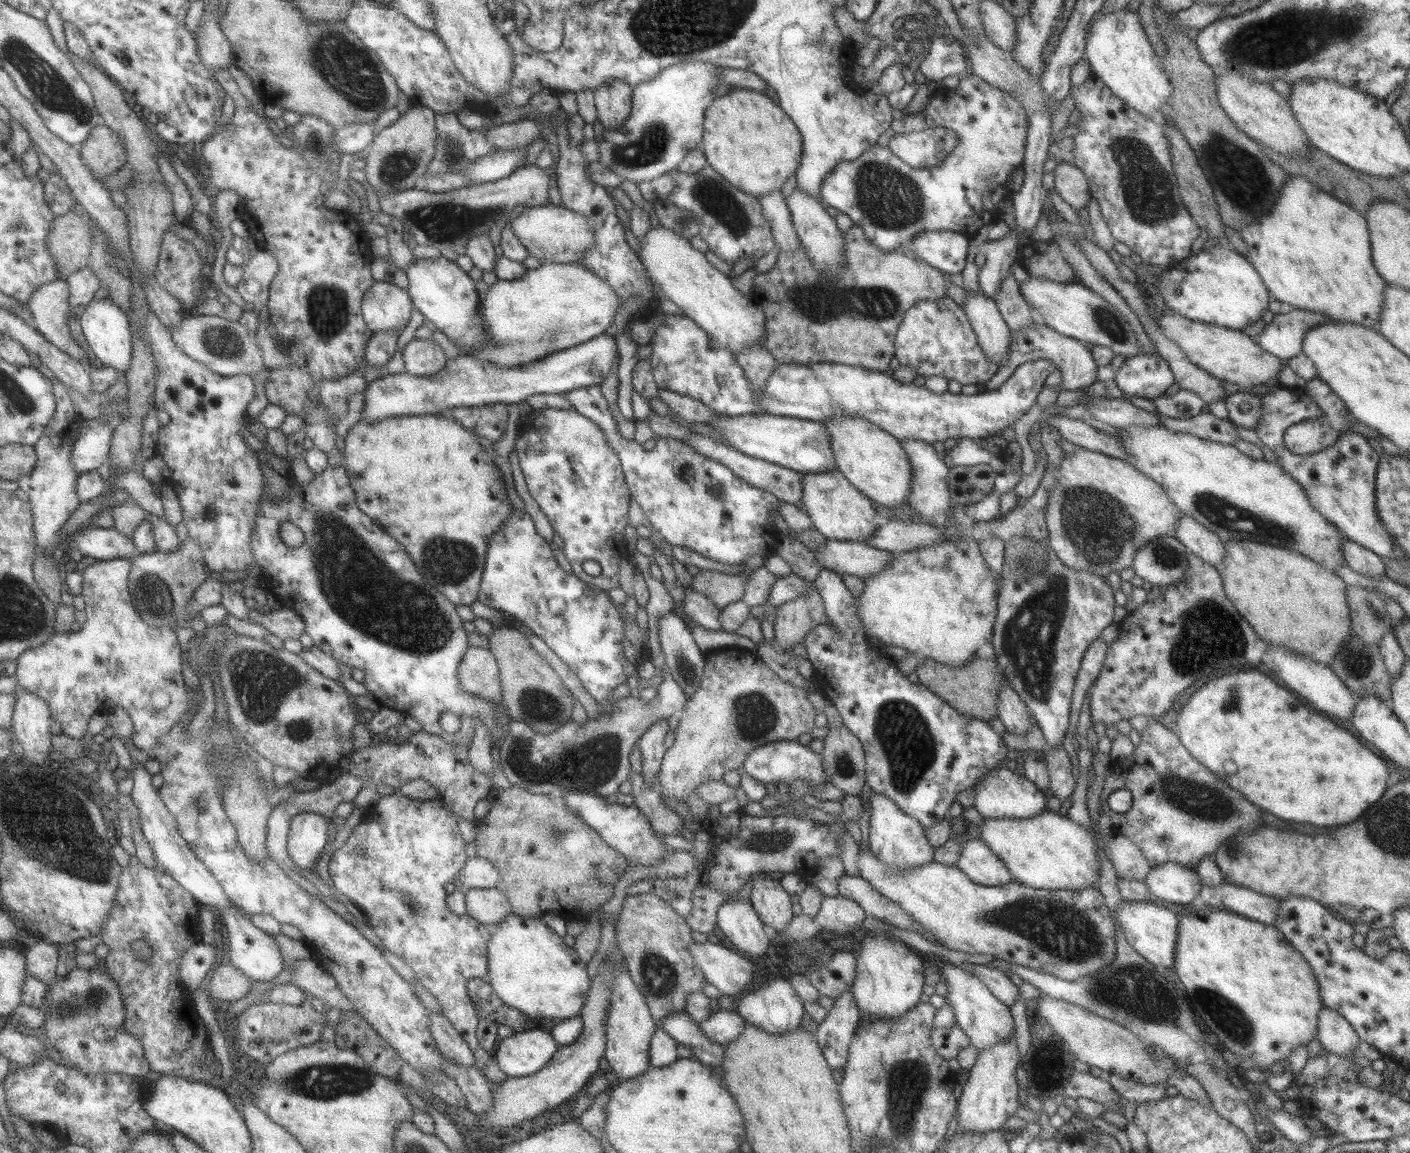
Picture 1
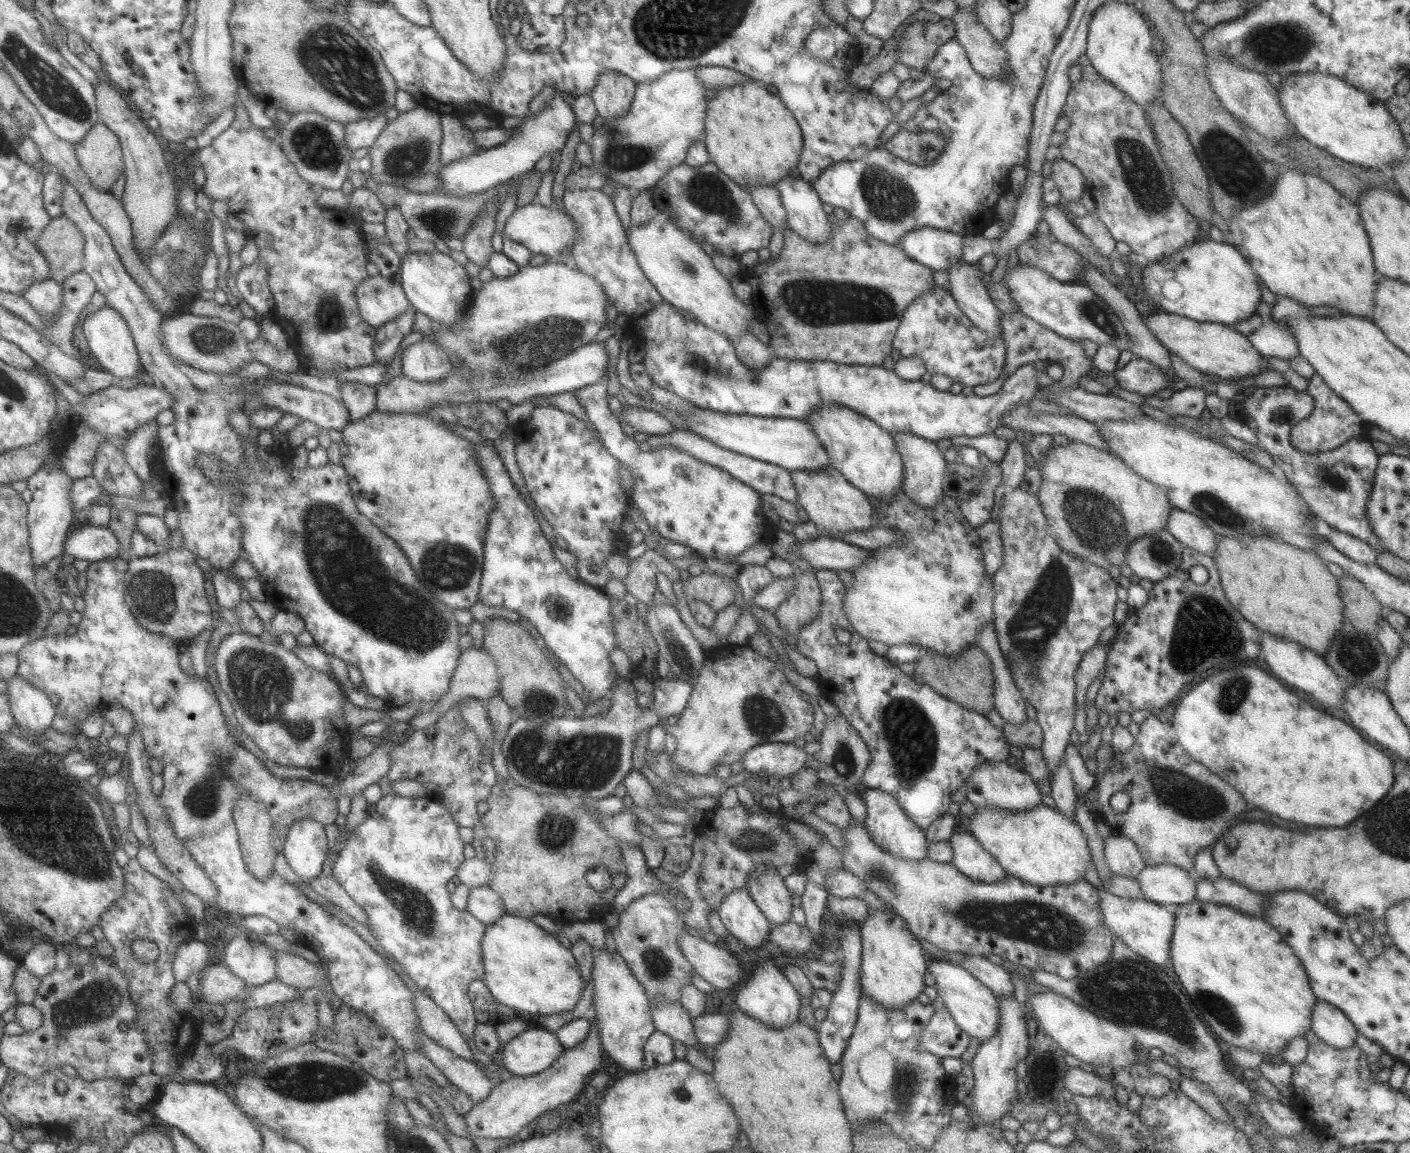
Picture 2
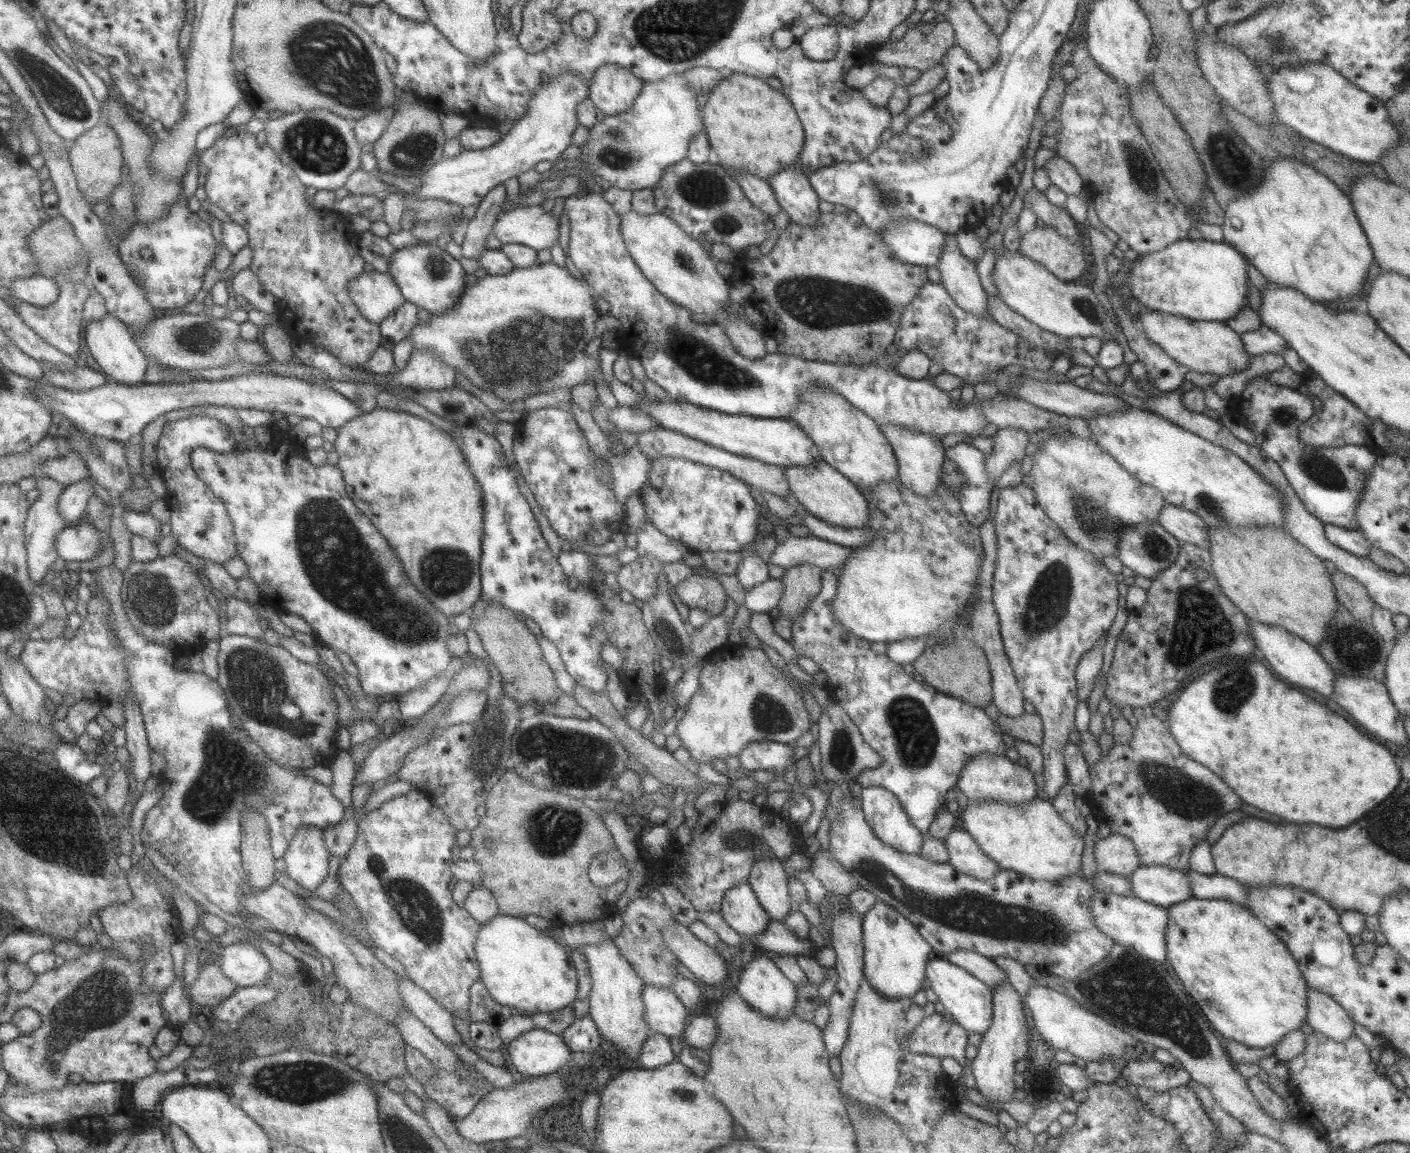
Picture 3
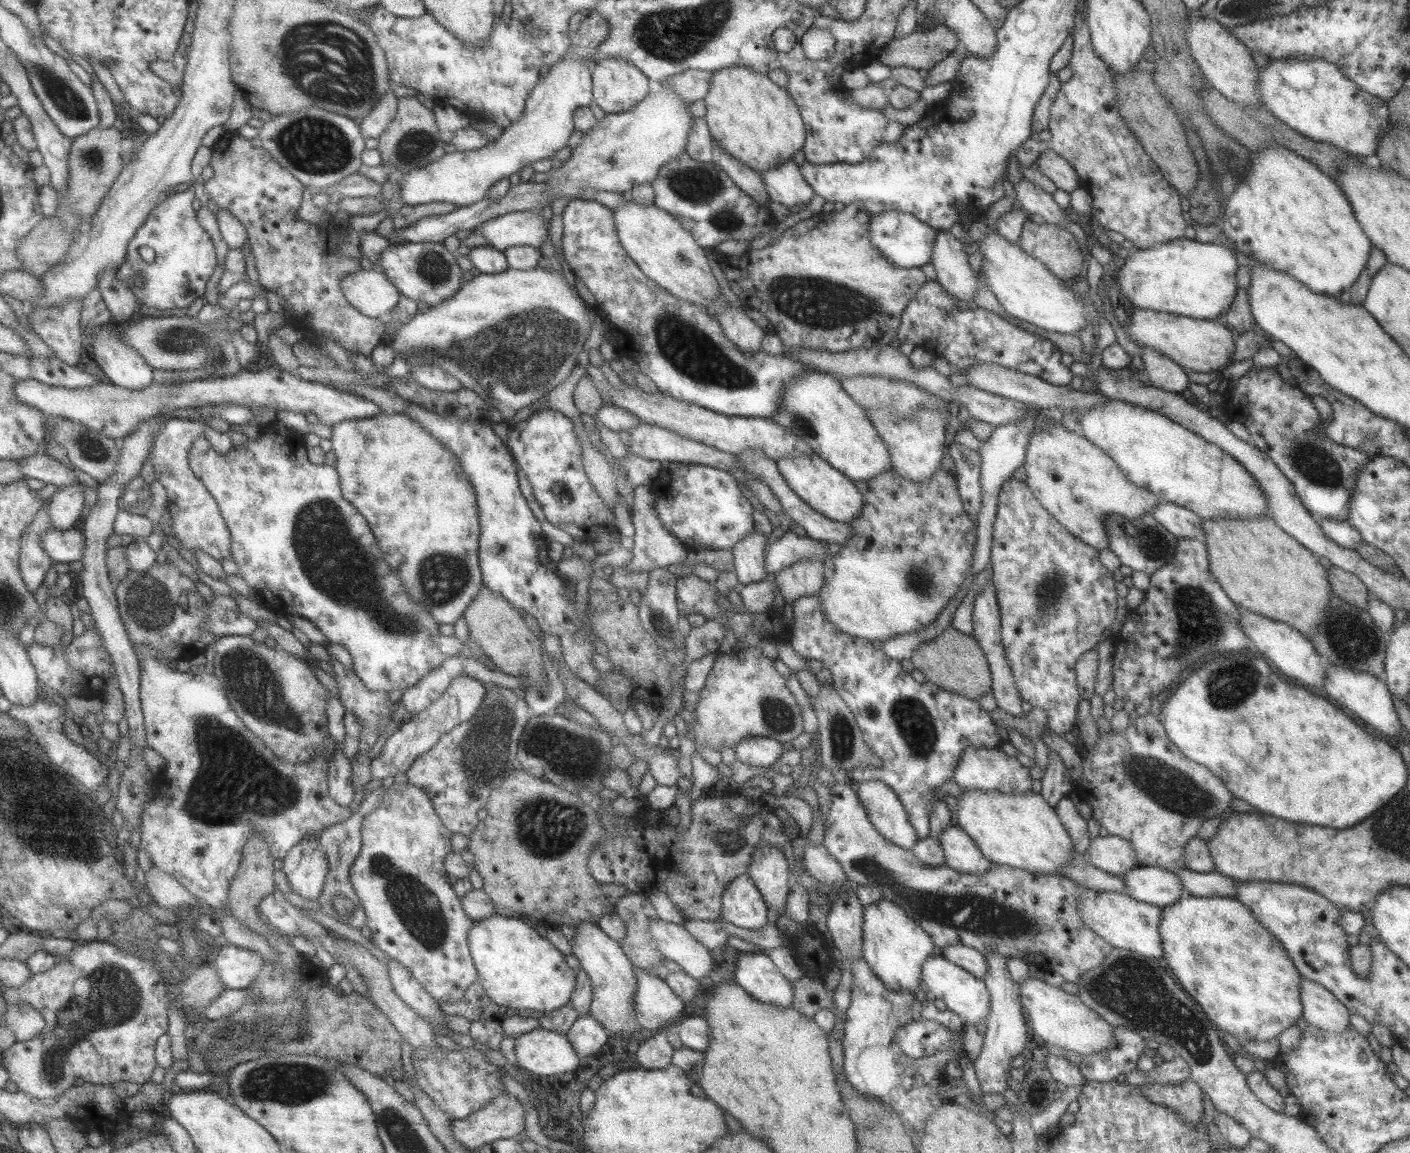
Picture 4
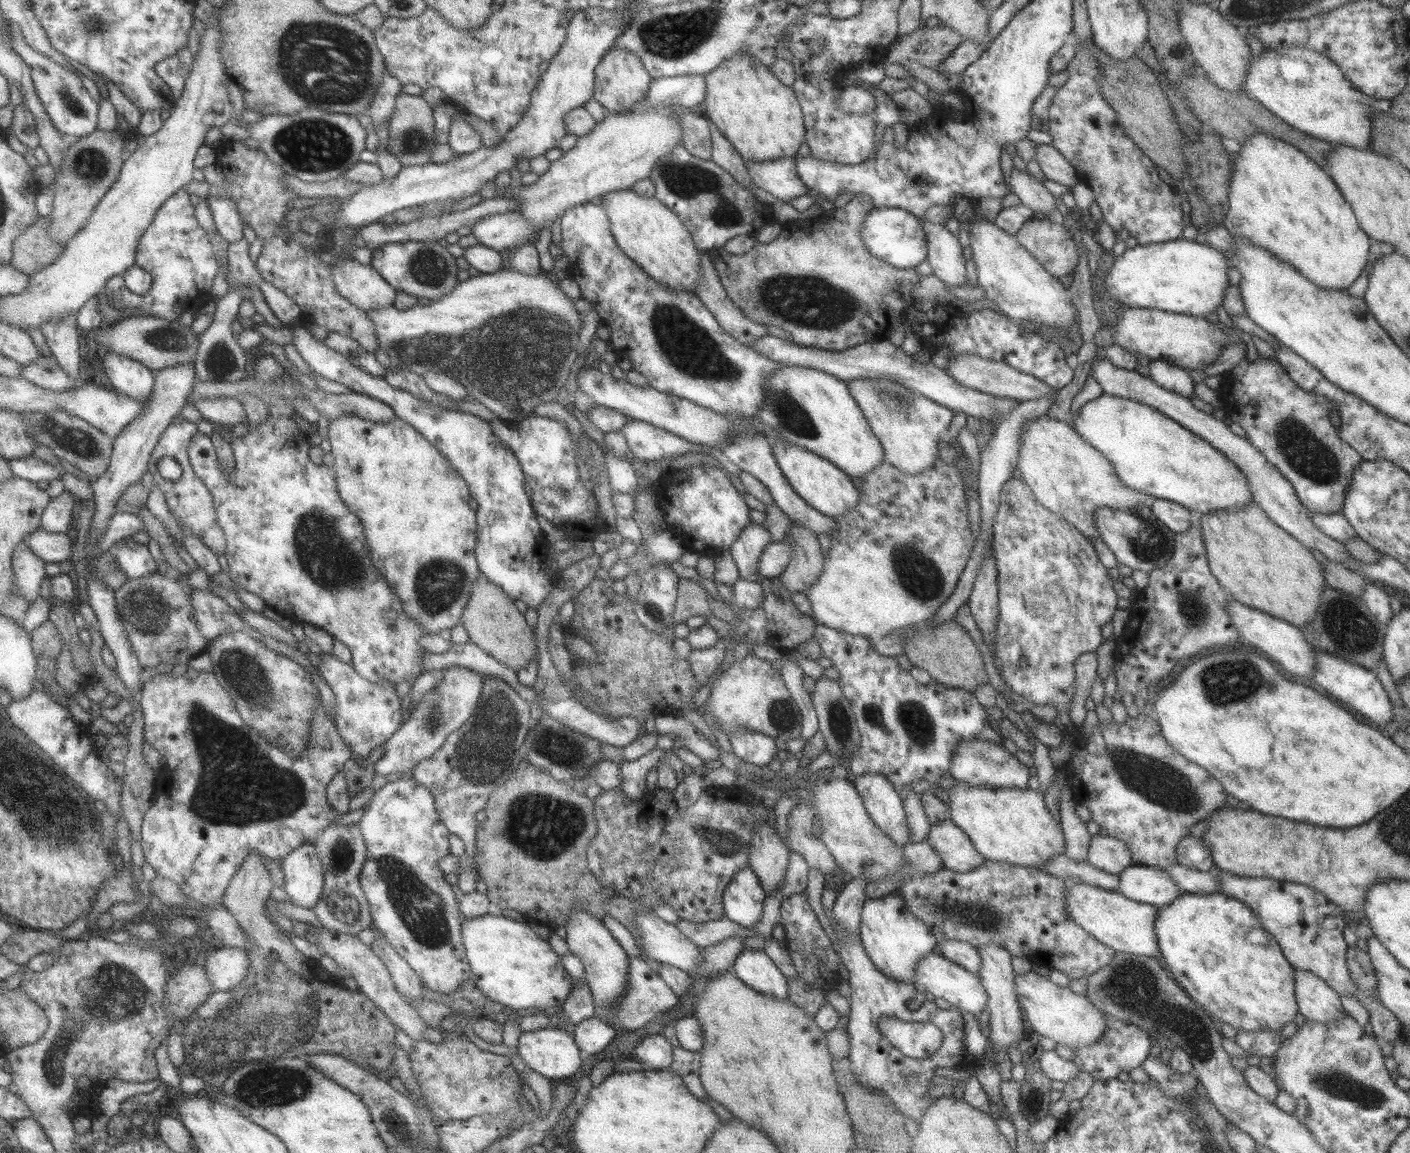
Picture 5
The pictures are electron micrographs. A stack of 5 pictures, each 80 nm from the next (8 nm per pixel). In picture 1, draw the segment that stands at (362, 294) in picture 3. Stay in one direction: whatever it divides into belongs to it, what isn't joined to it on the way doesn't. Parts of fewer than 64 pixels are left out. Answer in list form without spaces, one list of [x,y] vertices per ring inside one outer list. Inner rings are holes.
[[[386,279],[375,282],[363,295],[362,318],[372,335],[381,331],[401,331],[413,309],[407,291]]]

